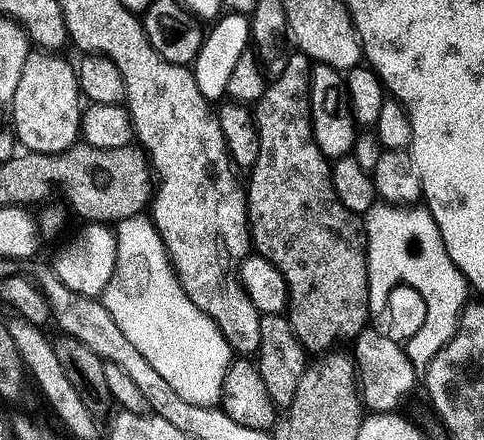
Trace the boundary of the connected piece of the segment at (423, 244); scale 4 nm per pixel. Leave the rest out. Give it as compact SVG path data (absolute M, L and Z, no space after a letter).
M378 203L364 217L364 228L368 242L368 256L370 259L370 312L378 315L385 314L389 307L390 293L398 286L414 288L423 296L427 303L427 321L425 332L432 336L442 336L450 341L460 333L462 310L468 304L468 282L463 273L452 261L448 247L440 233L440 227L426 207L395 207L390 204Z

